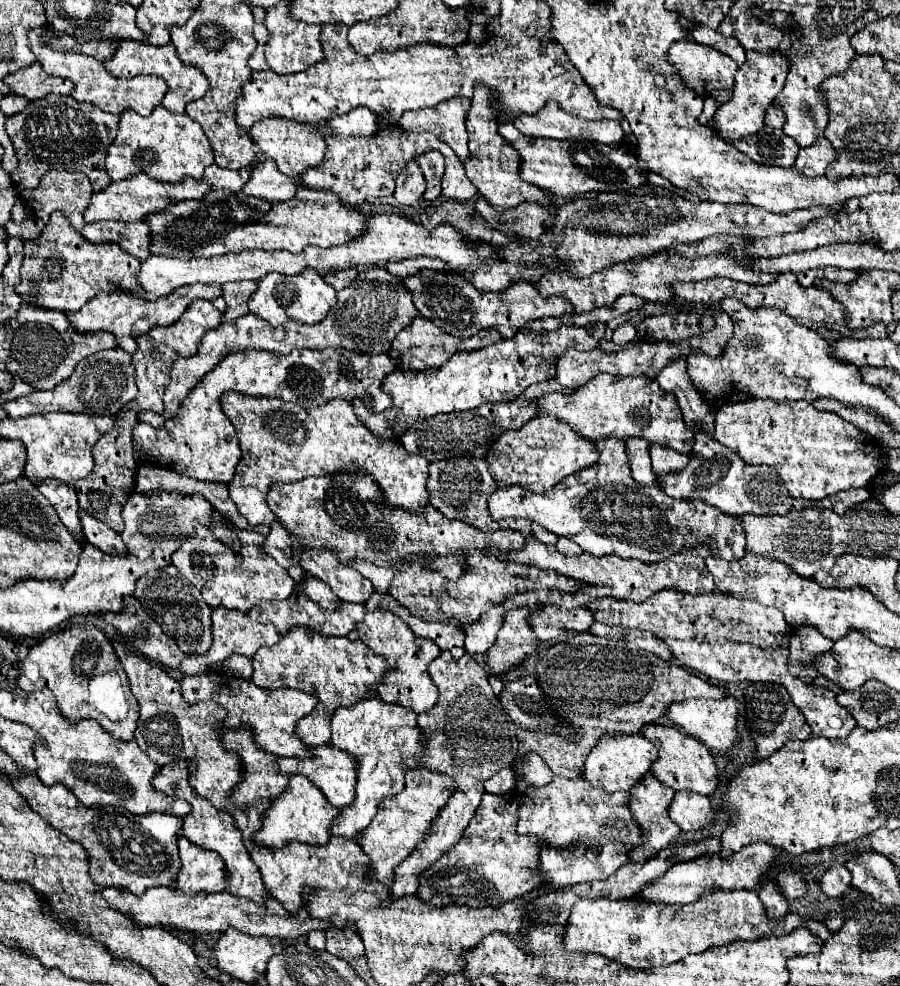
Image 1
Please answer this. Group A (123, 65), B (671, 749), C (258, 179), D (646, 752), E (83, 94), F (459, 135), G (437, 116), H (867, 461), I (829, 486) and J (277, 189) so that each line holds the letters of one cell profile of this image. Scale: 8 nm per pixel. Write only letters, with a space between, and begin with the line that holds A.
A
B
C J
D
E
F G
H I

